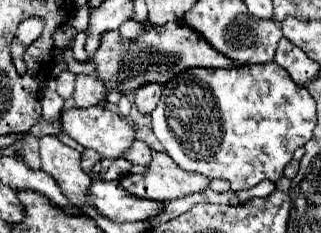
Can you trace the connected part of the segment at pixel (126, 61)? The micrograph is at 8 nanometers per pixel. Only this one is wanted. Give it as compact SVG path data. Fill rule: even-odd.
M168 22L160 28L146 30L138 40L130 44L122 44L120 32L110 30L108 34L102 34L102 44L94 56L98 74L94 76L76 76L76 90L74 90L74 106L76 108L90 108L96 106L100 100L104 100L104 94L112 88L118 88L118 74L116 70L122 70L122 92L130 92L140 88L146 82L168 82L174 74L202 66L202 68L238 68L238 62L228 62L224 54L216 54L200 34L196 34L192 28L188 28L184 22Z

